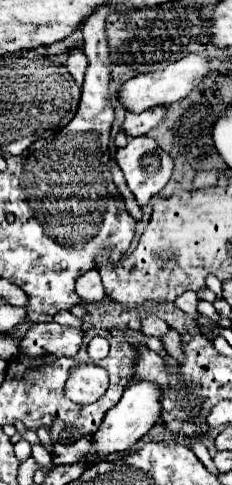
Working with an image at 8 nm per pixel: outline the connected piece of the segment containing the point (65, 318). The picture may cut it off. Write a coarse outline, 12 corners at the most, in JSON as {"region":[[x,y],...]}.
{"region":[[61,311],[53,320],[61,325],[75,328],[82,327],[82,319],[71,314]]}

